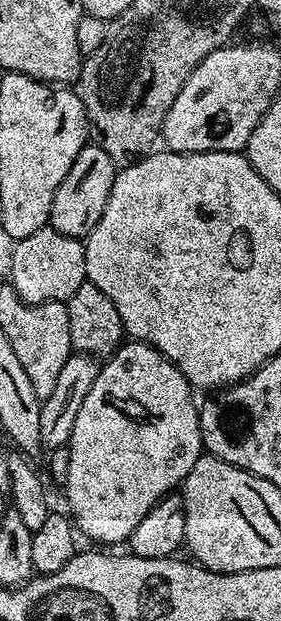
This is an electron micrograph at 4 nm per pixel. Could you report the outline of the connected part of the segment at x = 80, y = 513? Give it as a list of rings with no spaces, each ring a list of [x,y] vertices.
[[[127,340],[119,345],[109,357],[105,358],[104,364],[96,375],[96,383],[92,383],[92,391],[88,391],[88,396],[84,398],[80,411],[76,411],[76,424],[72,426],[69,443],[71,454],[64,490],[66,490],[66,505],[70,509],[66,509],[72,518],[74,529],[82,537],[83,535],[91,537],[92,540],[99,541],[102,544],[99,546],[102,547],[118,547],[121,541],[122,544],[129,542],[132,531],[136,531],[136,527],[140,524],[140,519],[144,519],[144,515],[148,515],[148,511],[152,511],[152,507],[156,507],[156,503],[161,497],[173,494],[186,480],[188,471],[192,471],[192,467],[196,467],[196,459],[204,456],[200,419],[198,418],[199,406],[194,405],[194,396],[196,393],[190,380],[165,355],[153,349],[151,345],[145,345],[142,341]]]

